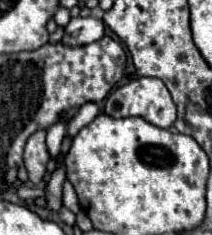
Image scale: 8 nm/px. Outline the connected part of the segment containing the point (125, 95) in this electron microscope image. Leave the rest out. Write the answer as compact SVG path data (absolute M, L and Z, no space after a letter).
M135 78L107 96L105 114L113 118L141 116L153 126L169 128L175 122L175 104L159 78Z

